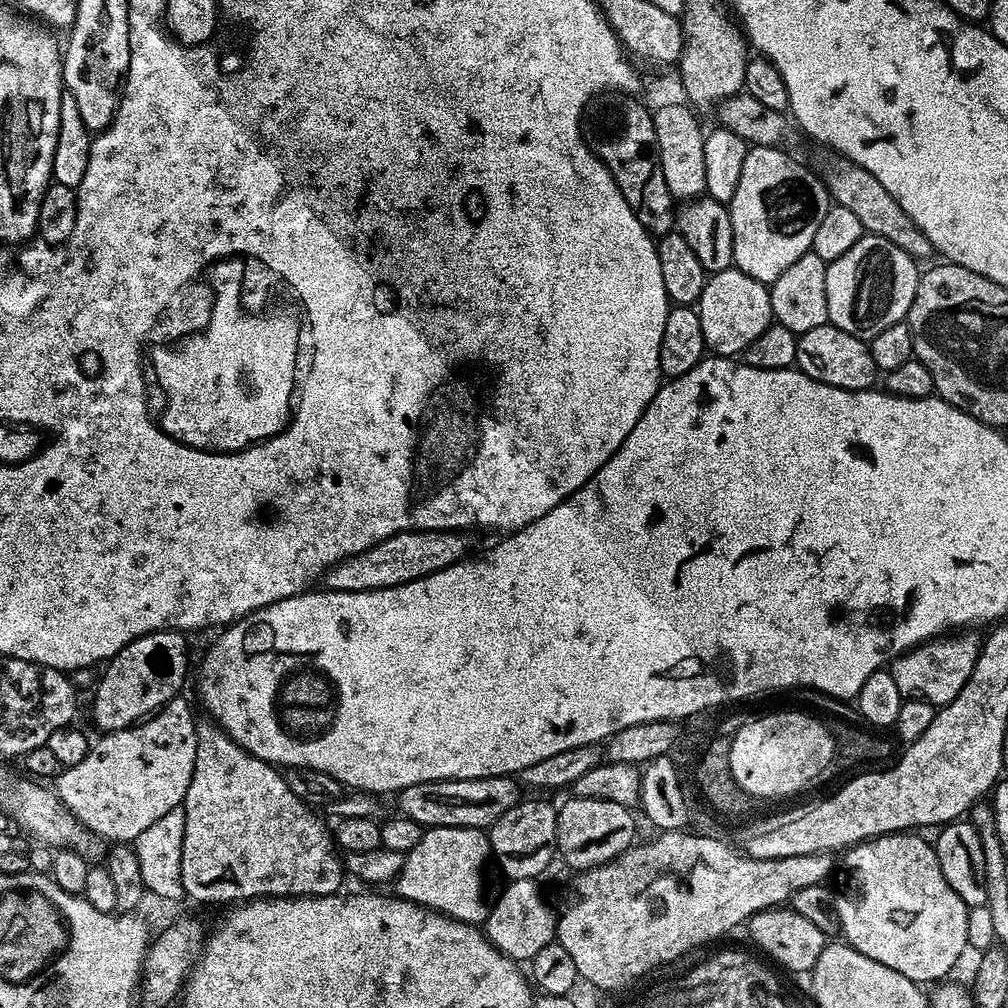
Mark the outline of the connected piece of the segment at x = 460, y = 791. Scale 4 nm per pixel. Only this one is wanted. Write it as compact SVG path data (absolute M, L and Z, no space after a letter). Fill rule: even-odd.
M511 776L480 779L442 779L420 782L397 793L399 812L421 827L472 827L486 830L519 803L519 783Z

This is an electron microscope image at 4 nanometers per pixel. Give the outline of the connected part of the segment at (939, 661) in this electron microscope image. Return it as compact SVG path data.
M964 634L961 640L956 638L937 638L920 645L919 648L905 652L897 657L890 665L891 674L898 684L898 690L904 698L910 700L925 700L933 706L949 704L962 686L970 678L970 674L976 669L976 660L980 656L981 645L971 640L971 635Z

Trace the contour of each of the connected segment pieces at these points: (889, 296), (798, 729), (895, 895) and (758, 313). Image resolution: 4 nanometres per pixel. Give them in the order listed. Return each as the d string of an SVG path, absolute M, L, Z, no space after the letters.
M865 234L842 258L831 261L826 270L826 306L828 319L834 326L846 330L846 334L854 334L859 340L871 342L882 330L901 323L907 317L910 306L914 302L916 287L921 273L916 272L917 261L905 254L894 242L886 242L886 238Z
M772 712L769 716L760 716L757 720L748 720L741 726L732 736L732 746L730 748L730 774L734 774L734 782L738 782L738 786L742 786L742 790L746 790L746 794L750 794L757 801L760 800L776 800L779 796L782 798L789 797L791 788L799 788L803 780L808 780L809 774L812 774L815 781L819 781L823 777L824 767L831 762L832 758L837 755L837 744L833 740L827 723L815 720L812 716L807 716L804 712Z
M877 836L847 849L843 853L844 881L834 895L840 932L854 950L928 986L931 980L943 981L966 952L969 907L950 890L950 882L938 866L935 847L920 836Z
M735 266L713 272L707 277L698 301L704 343L709 353L725 358L739 357L774 321L770 306L769 285L750 278Z

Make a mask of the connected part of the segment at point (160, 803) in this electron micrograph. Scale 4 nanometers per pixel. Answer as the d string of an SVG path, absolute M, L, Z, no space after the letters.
M185 696L173 697L155 714L132 727L103 733L101 740L89 747L82 762L67 765L55 777L56 797L91 830L93 837L105 836L108 842L134 842L162 814L183 805L198 746L198 720L192 717Z

